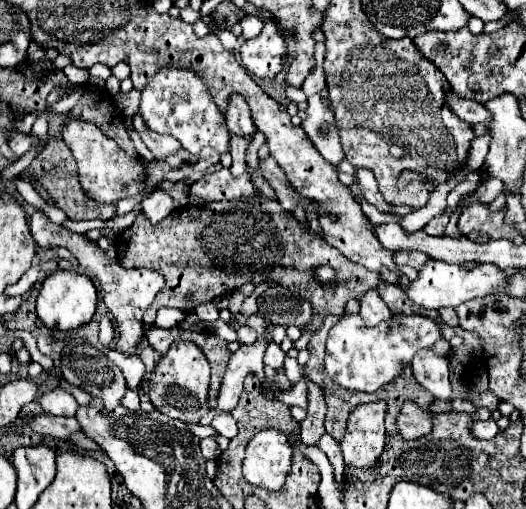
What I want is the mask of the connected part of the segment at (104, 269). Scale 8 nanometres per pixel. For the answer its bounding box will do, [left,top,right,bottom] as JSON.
[30,208,164,356]

